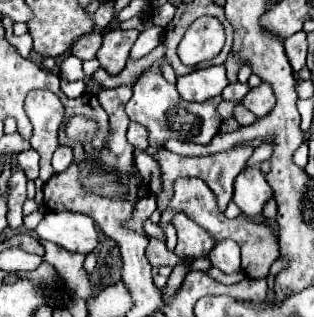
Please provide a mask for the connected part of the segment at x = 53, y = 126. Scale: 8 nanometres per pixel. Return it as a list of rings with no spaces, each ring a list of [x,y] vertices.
[[[32,90],[25,98],[24,108],[26,116],[30,118],[33,126],[30,144],[40,154],[40,180],[46,182],[46,180],[50,180],[54,176],[50,160],[52,160],[54,150],[58,148],[58,128],[60,128],[60,124],[64,121],[64,107],[54,93],[43,90]]]

